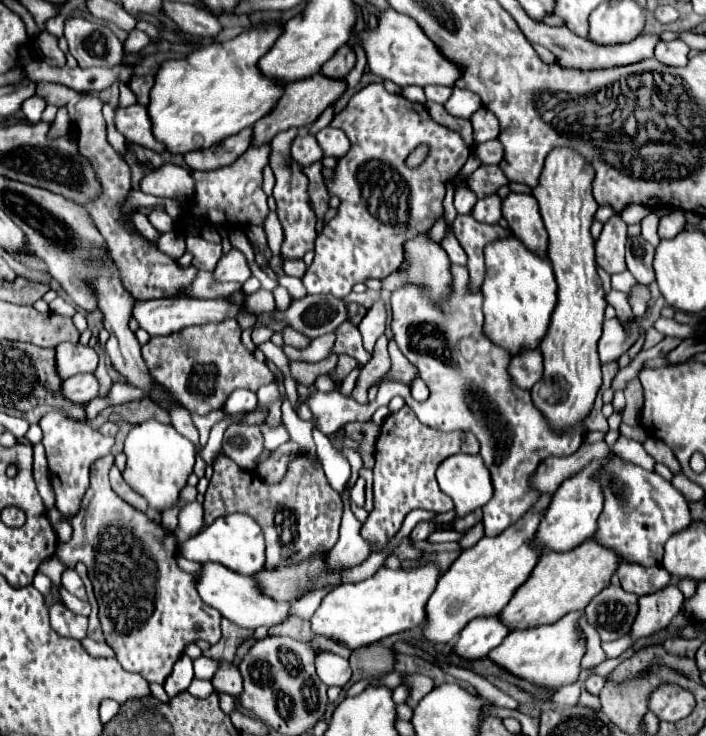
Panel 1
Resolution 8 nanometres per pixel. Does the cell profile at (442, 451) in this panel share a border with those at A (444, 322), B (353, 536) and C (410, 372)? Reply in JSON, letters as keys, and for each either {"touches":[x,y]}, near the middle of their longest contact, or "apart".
{"A":{"touches":[443,430]},"B":{"touches":[366,538]},"C":"apart"}

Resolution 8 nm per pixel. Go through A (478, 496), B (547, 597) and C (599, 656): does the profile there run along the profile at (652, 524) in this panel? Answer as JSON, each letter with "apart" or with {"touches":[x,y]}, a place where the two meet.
{"A":"apart","B":{"touches":[607,548]},"C":"apart"}

